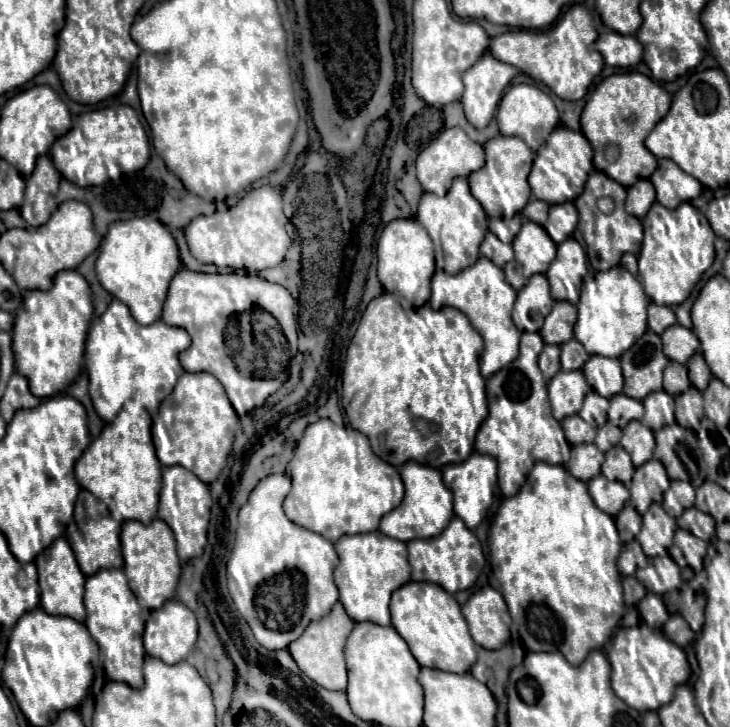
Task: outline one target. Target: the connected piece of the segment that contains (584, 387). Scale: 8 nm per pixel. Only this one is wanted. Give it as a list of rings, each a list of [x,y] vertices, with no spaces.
[[[560,370],[550,382],[548,382],[548,396],[552,414],[556,420],[562,420],[566,416],[574,416],[582,408],[584,396],[590,392],[588,382],[584,380],[582,372],[564,372]]]

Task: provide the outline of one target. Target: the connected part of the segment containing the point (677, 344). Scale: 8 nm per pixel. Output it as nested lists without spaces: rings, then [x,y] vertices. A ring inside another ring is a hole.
[[[674,324],[672,328],[666,328],[662,332],[662,344],[664,354],[680,364],[686,364],[688,358],[700,348],[700,340],[696,338],[696,334],[680,324]]]

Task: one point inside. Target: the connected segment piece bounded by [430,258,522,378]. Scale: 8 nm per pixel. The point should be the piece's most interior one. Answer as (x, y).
(481, 292)

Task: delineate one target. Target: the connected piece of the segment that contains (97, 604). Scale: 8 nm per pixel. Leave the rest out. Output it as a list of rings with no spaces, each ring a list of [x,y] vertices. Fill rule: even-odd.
[[[100,570],[94,576],[86,578],[86,628],[94,642],[99,646],[100,659],[108,680],[124,682],[130,688],[142,688],[142,664],[145,650],[142,646],[142,634],[150,614],[154,610],[146,610],[138,606],[136,596],[128,588],[128,580],[122,570]]]

